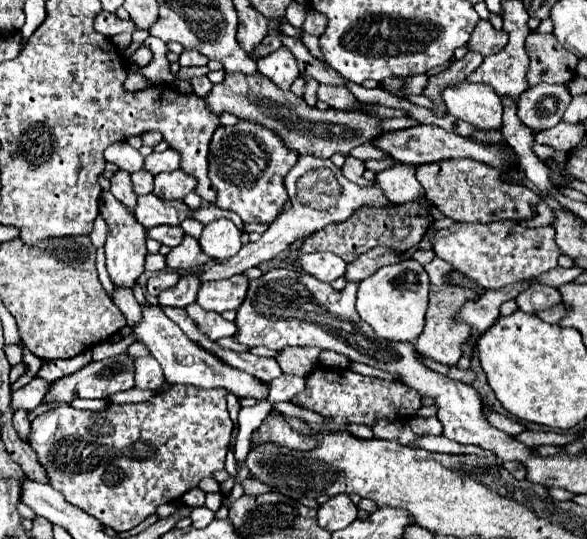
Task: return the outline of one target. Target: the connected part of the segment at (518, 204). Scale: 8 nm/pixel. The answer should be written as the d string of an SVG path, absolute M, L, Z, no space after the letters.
M440 160L436 164L416 166L416 178L426 190L426 196L442 208L442 214L454 222L496 222L496 220L532 220L542 198L522 186L508 184L500 180L502 172L496 172L490 164L480 164L476 160Z

